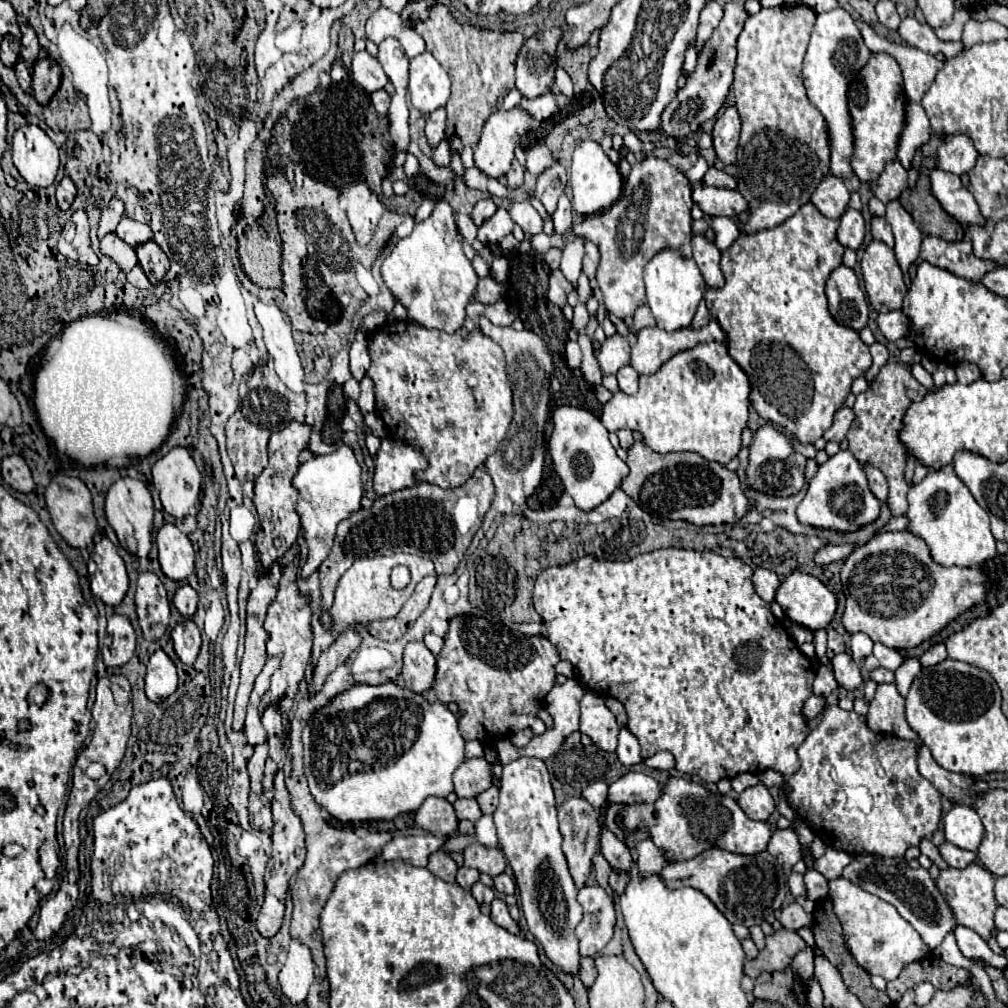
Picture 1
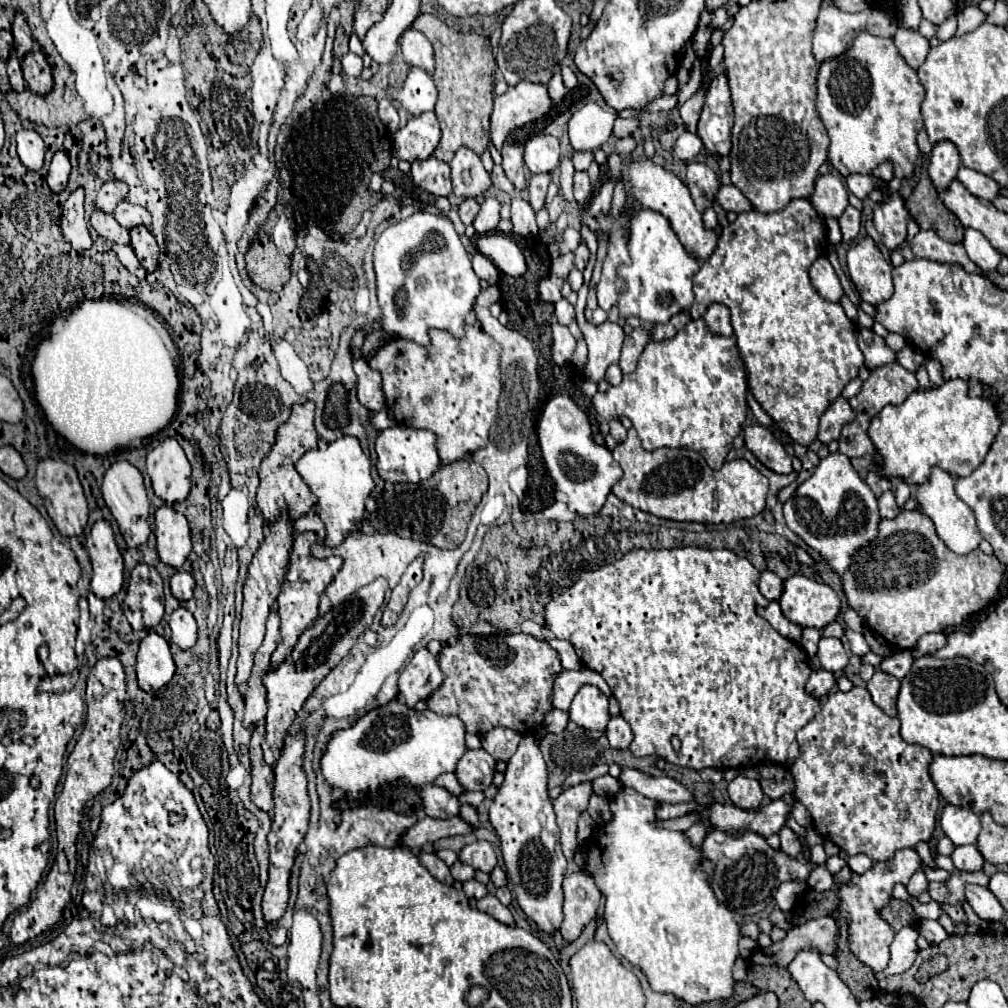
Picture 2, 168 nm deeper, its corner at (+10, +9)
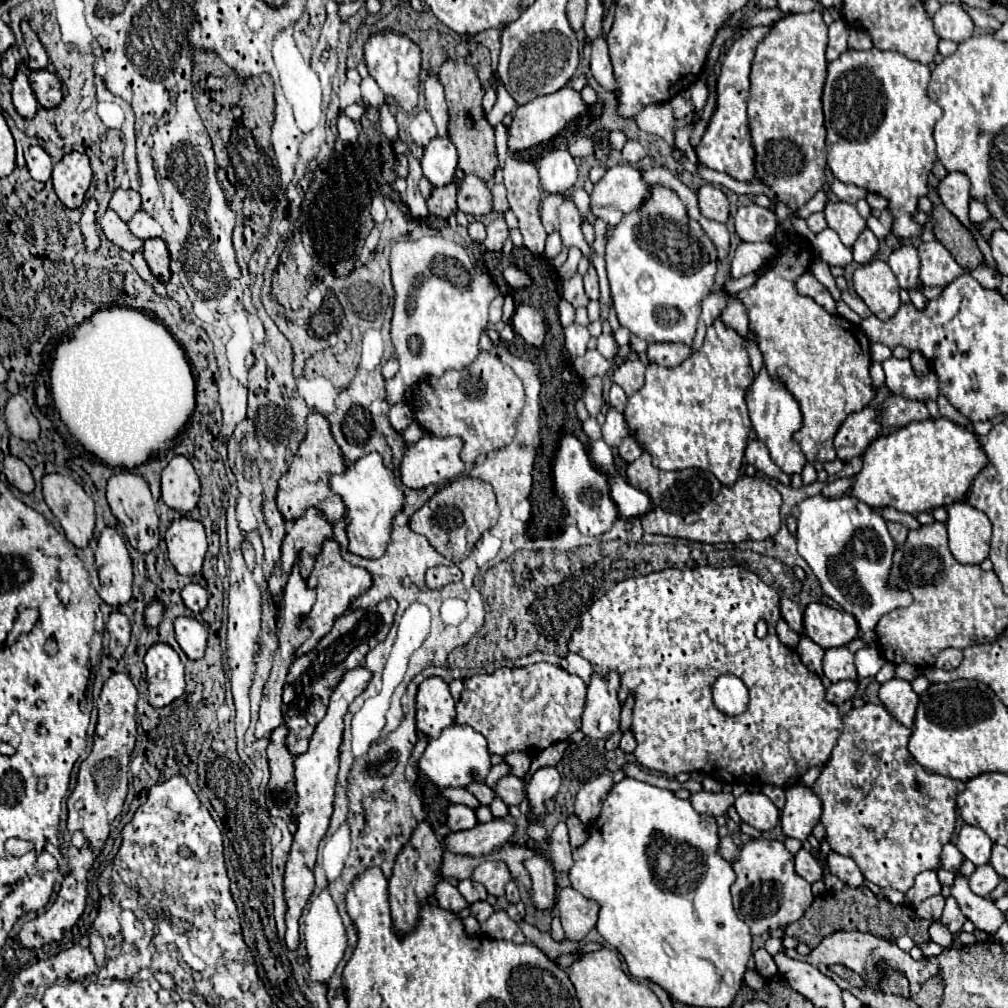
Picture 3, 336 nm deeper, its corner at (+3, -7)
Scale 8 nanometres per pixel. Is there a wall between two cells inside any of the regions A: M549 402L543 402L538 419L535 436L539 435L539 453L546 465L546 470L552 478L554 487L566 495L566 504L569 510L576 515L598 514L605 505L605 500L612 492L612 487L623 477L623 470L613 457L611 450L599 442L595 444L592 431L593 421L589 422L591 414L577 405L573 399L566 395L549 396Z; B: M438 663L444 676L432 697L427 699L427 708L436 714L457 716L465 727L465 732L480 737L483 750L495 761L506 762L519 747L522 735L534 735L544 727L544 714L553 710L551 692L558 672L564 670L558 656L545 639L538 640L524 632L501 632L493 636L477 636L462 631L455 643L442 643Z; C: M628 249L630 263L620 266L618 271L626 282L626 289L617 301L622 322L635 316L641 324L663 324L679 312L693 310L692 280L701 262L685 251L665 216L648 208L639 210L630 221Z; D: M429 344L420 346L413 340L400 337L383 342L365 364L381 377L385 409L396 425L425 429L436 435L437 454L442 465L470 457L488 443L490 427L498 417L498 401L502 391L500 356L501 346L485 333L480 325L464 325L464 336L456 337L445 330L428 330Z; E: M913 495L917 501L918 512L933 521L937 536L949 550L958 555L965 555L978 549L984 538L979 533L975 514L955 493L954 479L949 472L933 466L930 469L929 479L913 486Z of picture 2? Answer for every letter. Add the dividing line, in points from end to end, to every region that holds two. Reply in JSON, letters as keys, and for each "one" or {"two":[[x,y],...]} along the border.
{"A":"one","B":{"two":[[521,735],[509,727],[495,726],[480,737]]},"C":"one","D":"one","E":"one"}

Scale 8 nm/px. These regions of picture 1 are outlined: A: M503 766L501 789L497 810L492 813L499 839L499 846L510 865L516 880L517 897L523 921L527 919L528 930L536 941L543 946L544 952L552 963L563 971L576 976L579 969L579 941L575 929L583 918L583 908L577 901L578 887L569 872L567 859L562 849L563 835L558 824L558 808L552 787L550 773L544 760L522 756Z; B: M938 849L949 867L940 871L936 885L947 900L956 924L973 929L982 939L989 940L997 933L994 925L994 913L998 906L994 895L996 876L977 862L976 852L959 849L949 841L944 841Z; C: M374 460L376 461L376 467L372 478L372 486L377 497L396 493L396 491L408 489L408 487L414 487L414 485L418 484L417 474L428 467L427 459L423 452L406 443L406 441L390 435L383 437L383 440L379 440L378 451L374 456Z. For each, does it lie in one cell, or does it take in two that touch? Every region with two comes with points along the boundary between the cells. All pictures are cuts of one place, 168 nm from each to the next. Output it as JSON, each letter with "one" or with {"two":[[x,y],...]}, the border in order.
{"A":"one","B":{"two":[[976,861],[963,868],[949,867]]},"C":"one"}

